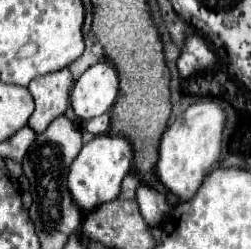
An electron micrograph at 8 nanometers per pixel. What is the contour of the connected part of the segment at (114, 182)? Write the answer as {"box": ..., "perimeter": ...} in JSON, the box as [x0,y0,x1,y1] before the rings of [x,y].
{"box":[67,134,133,212],"perimeter":[[[101,134],[101,136],[93,136],[91,140],[87,140],[81,146],[77,158],[69,166],[67,186],[69,186],[69,194],[73,202],[77,202],[81,210],[91,212],[103,202],[117,198],[121,192],[121,180],[131,172],[131,162],[133,162],[133,150],[125,138]]]}

